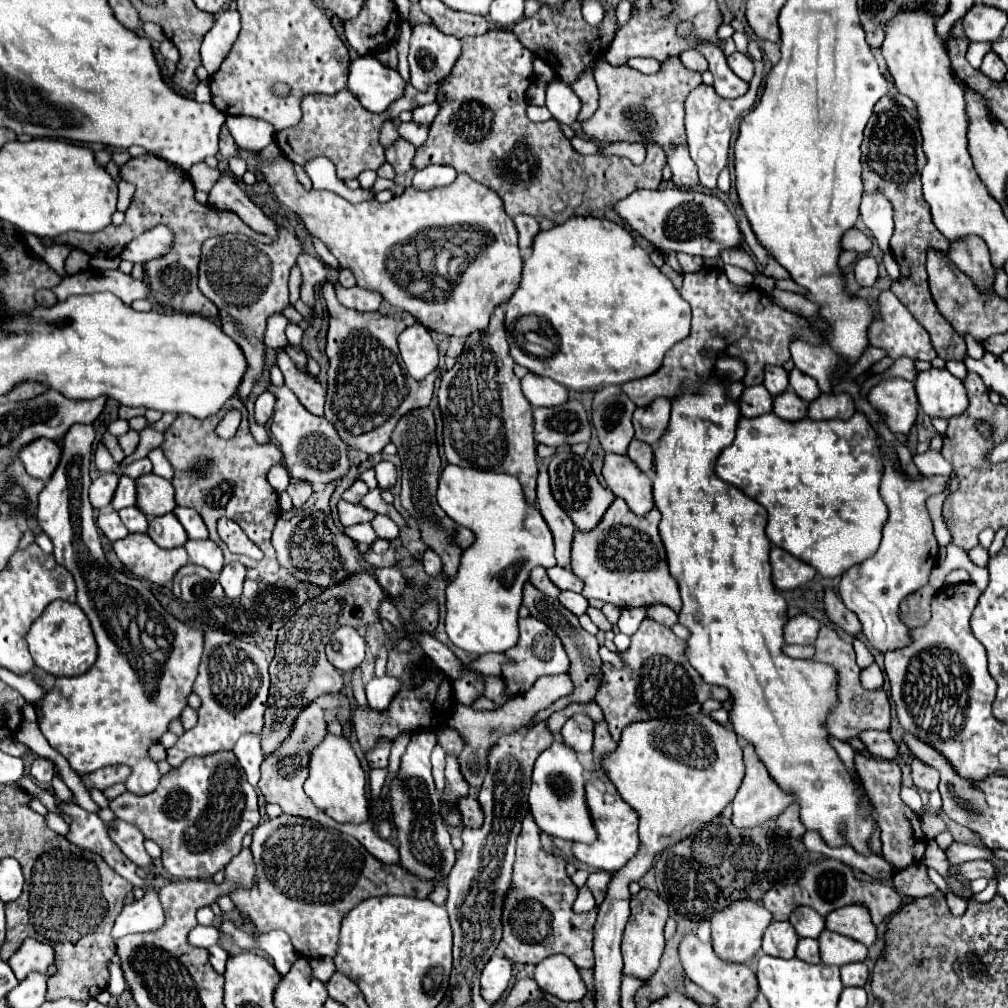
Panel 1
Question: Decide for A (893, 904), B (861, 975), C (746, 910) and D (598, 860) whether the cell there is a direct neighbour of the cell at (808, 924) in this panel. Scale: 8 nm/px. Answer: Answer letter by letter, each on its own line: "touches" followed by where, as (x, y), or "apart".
A: touches (811, 908)
B: apart
C: apart
D: apart

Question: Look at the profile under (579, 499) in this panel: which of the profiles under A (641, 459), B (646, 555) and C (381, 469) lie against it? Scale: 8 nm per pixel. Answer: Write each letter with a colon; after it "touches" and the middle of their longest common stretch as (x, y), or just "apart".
A: apart
B: touches (599, 521)
C: apart

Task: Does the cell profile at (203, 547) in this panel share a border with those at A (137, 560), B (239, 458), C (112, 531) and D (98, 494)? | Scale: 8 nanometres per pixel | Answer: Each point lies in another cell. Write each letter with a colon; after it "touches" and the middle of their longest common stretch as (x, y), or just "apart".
A: touches (187, 553)
B: touches (215, 544)
C: apart
D: apart

